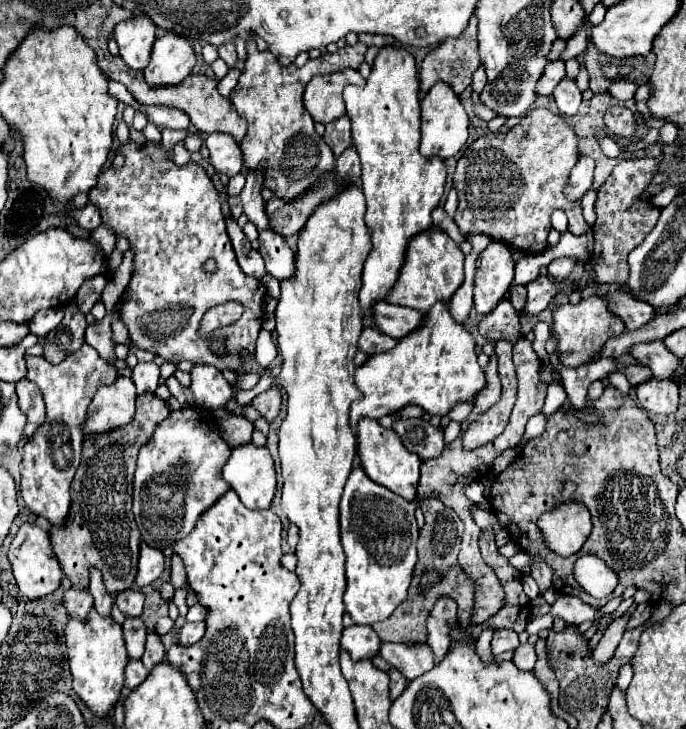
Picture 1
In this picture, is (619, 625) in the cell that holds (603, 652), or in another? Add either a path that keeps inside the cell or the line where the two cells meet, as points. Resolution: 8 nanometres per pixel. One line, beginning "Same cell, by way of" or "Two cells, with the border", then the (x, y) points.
Same cell, by way of (607, 639)

